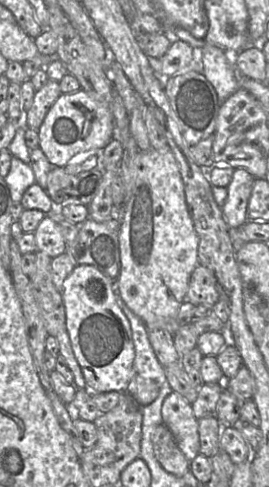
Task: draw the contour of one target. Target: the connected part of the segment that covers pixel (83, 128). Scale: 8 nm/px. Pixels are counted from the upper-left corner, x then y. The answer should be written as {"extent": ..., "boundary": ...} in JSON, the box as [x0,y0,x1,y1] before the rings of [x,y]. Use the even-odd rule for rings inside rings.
{"extent":[38,90,114,167],"boundary":[[[93,90],[61,94],[38,128],[39,149],[55,167],[64,167],[82,152],[102,150],[114,137],[110,103]]]}

